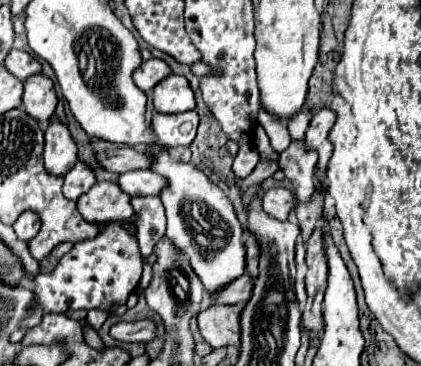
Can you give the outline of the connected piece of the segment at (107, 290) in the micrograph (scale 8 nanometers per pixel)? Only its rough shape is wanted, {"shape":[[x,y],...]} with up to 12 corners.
{"shape":[[123,223],[75,243],[33,279],[43,313],[125,303],[141,279],[137,239]]}

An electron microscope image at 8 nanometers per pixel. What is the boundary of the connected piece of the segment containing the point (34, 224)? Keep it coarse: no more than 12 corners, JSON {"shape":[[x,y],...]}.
{"shape":[[31,211],[21,213],[13,229],[21,241],[39,233],[41,221]]}

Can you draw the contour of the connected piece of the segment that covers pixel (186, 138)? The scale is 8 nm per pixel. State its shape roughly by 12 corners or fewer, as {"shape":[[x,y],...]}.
{"shape":[[197,111],[153,113],[151,127],[165,147],[187,147],[199,125]]}

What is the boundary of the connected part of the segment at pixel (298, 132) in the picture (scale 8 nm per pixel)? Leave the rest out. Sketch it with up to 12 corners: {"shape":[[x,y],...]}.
{"shape":[[299,113],[287,125],[291,141],[305,137],[311,113]]}

